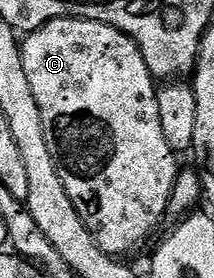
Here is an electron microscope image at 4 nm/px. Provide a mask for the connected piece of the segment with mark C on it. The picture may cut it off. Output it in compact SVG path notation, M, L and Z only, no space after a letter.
M62 18L28 33L21 44L23 70L27 70L27 82L31 82L31 94L35 94L35 102L39 102L39 114L43 114L43 134L47 134L47 146L51 150L51 158L55 158L55 166L59 170L59 178L63 178L63 186L67 186L67 194L71 202L75 202L75 210L79 210L79 218L93 231L99 246L109 256L120 257L120 252L129 252L136 244L141 244L157 228L161 219L166 219L171 190L175 190L175 178L179 171L178 153L167 146L167 138L163 138L163 122L159 122L159 102L157 101L158 85L153 75L147 70L147 62L139 50L139 46L130 36L117 28L107 26L98 20L78 20Z

